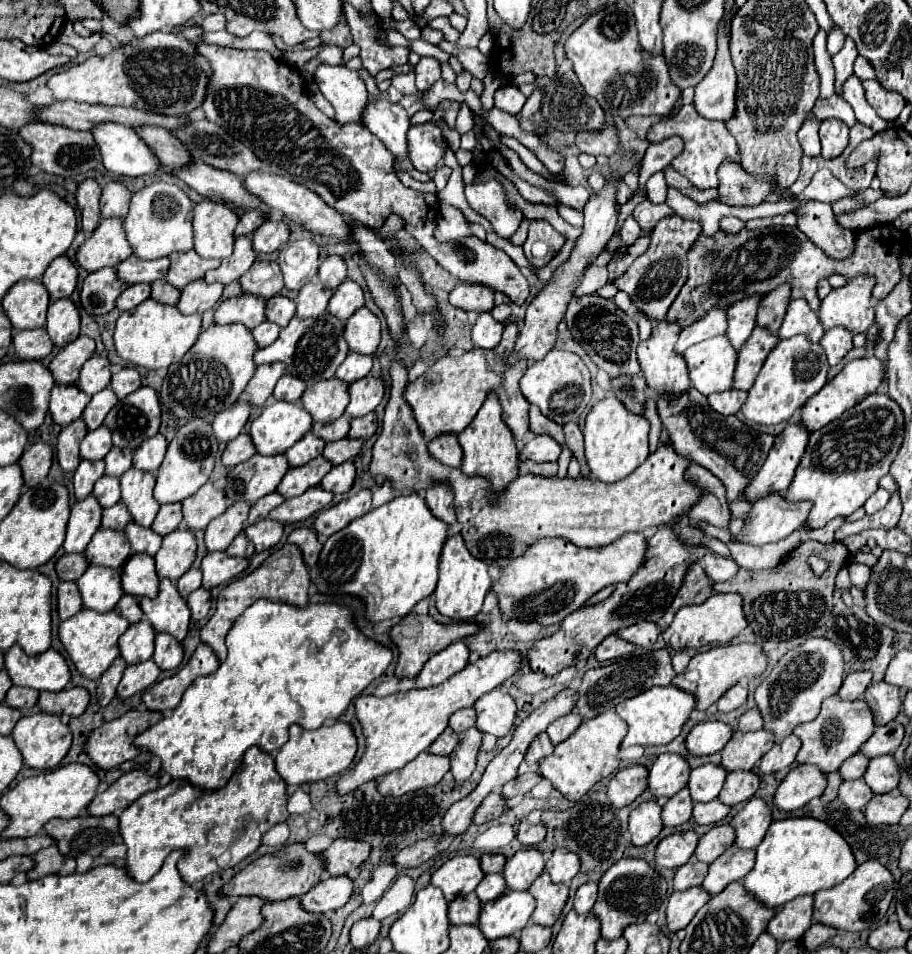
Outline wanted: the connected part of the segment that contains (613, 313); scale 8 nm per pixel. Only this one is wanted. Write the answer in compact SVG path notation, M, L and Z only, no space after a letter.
M589 294L581 298L573 298L565 312L565 322L573 338L583 346L583 350L589 354L589 358L603 368L609 376L623 376L623 374L639 374L639 362L637 362L637 322L629 318L625 312L621 312L613 300Z

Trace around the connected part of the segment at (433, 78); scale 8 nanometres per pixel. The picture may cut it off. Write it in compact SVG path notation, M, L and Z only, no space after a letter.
M421 58L421 62L415 66L415 72L417 72L417 90L419 92L429 90L441 78L441 68L435 58Z

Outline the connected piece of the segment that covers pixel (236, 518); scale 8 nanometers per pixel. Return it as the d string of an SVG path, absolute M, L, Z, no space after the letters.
M237 502L231 504L225 514L217 516L217 520L209 522L205 530L205 544L207 550L227 550L227 546L233 542L233 538L245 528L247 514L249 514L251 504L249 502Z

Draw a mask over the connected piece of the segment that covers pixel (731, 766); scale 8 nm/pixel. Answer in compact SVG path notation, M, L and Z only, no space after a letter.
M769 730L737 734L721 750L723 754L721 764L725 766L727 772L753 770L773 744L775 744L775 738L773 734L769 734Z

